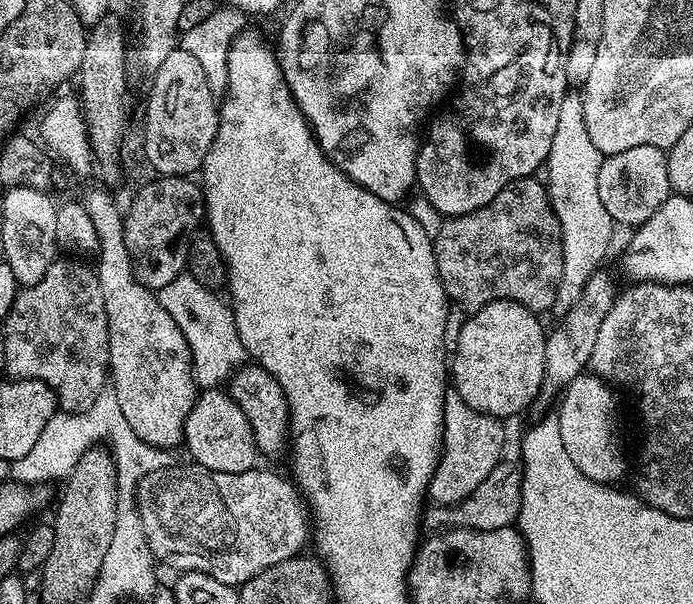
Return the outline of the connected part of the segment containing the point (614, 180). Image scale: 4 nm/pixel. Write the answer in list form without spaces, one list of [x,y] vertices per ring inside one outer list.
[[[634,146],[622,154],[604,157],[598,170],[598,198],[606,206],[606,214],[617,224],[639,226],[666,202],[672,192],[668,182],[668,157],[665,149],[654,146]]]

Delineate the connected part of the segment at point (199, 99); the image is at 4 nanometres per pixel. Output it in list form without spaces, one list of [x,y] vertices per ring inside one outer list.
[[[177,46],[151,73],[152,89],[144,108],[144,156],[153,173],[191,177],[204,167],[204,159],[220,125],[214,91],[194,55]]]

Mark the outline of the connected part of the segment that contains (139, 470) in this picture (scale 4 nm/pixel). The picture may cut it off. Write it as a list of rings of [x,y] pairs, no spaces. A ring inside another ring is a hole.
[[[106,382],[99,392],[93,397],[87,407],[77,412],[66,412],[58,410],[47,422],[46,427],[38,436],[33,447],[21,458],[11,461],[9,468],[12,472],[11,479],[15,483],[30,484],[38,486],[49,483],[48,480],[65,479],[68,473],[72,472],[77,465],[78,459],[82,458],[84,450],[97,447],[99,444],[105,444],[112,453],[112,460],[115,463],[116,489],[118,490],[117,509],[114,516],[113,540],[120,540],[120,544],[136,544],[136,540],[146,540],[145,530],[142,528],[141,516],[136,510],[136,486],[137,482],[143,478],[146,473],[154,470],[169,467],[172,462],[171,453],[167,449],[150,446],[144,442],[138,434],[134,433],[126,418],[119,409],[118,396],[114,392],[111,383]]]

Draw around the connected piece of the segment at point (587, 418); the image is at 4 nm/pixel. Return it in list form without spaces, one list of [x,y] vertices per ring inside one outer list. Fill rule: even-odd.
[[[581,374],[563,388],[559,397],[560,409],[555,413],[558,418],[558,430],[562,438],[562,446],[566,446],[566,454],[586,478],[599,484],[615,485],[616,480],[624,476],[624,452],[620,449],[620,436],[616,433],[616,404],[612,401],[613,389],[595,374]]]

